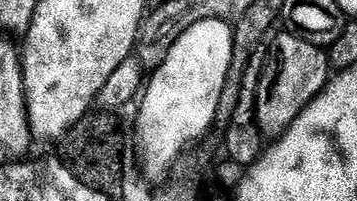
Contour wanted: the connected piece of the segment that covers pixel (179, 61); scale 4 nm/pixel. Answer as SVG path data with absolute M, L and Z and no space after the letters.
M219 19L195 24L171 48L165 62L156 71L158 74L148 79L136 116L141 120L141 134L145 134L145 162L149 162L153 170L165 170L165 166L172 166L180 154L196 147L205 138L204 134L214 129L219 100L222 99L223 86L231 66L233 29L230 23L220 22Z

